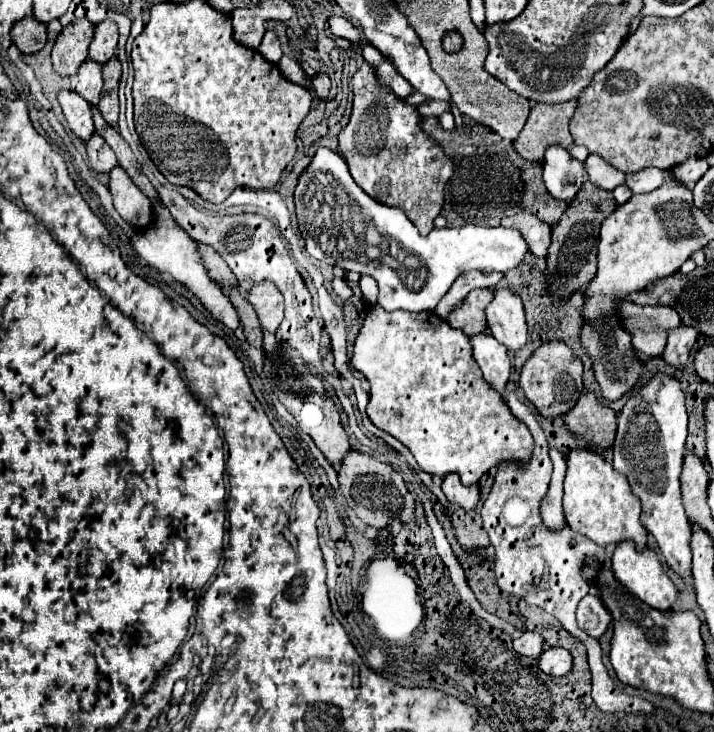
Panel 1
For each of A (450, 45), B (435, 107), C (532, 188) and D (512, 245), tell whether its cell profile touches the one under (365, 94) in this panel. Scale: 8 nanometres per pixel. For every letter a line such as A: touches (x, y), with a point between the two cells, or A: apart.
A: apart
B: touches (419, 112)
C: touches (447, 154)
D: touches (379, 201)

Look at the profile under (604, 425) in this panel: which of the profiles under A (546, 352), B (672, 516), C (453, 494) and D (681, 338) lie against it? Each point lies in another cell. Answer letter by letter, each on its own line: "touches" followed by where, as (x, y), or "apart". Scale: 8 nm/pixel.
A: touches (575, 403)
B: touches (616, 429)
C: apart
D: apart

